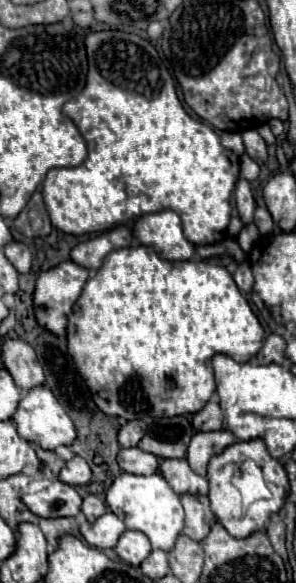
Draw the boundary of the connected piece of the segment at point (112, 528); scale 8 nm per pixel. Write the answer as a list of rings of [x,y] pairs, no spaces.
[[[113,512],[103,514],[93,524],[91,522],[81,522],[81,534],[87,540],[87,544],[91,544],[95,548],[101,548],[101,550],[103,548],[113,548],[123,532],[127,532],[127,528]]]

